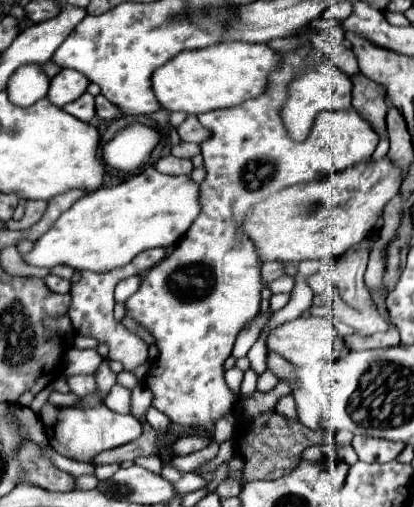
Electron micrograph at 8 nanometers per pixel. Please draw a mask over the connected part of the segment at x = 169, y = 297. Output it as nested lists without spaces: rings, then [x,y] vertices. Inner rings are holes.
[[[307,45],[297,49],[295,53],[283,53],[287,61],[281,71],[273,73],[269,91],[261,95],[261,99],[253,99],[249,103],[243,103],[241,107],[229,107],[225,111],[201,113],[197,117],[201,125],[209,131],[209,139],[201,143],[201,153],[207,169],[207,175],[201,183],[201,213],[181,237],[181,241],[173,247],[173,251],[143,275],[137,293],[133,293],[125,301],[125,315],[145,327],[155,337],[155,343],[159,347],[159,357],[151,363],[147,375],[143,377],[143,385],[153,393],[153,407],[163,411],[173,423],[197,429],[199,433],[213,433],[215,423],[225,417],[237,403],[237,395],[225,383],[223,363],[231,355],[237,333],[245,327],[247,321],[251,321],[259,313],[261,261],[253,251],[253,243],[239,229],[245,215],[255,203],[285,187],[319,181],[369,161],[379,143],[379,135],[365,119],[359,117],[355,109],[321,113],[309,137],[301,143],[287,137],[281,121],[281,105],[287,95],[287,83],[299,69],[303,69],[305,59],[309,61],[309,53],[311,51]]]

